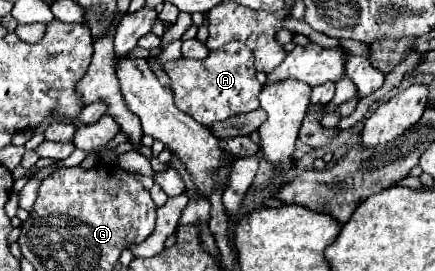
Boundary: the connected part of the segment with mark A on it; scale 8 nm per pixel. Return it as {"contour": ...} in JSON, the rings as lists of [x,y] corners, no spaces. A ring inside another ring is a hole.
{"contour":[[[228,42],[226,46],[210,52],[206,60],[180,58],[176,62],[168,62],[164,64],[164,70],[172,80],[176,106],[202,126],[210,126],[234,114],[252,112],[260,106],[258,94],[262,92],[262,84],[256,80],[254,56],[242,42]]]}

